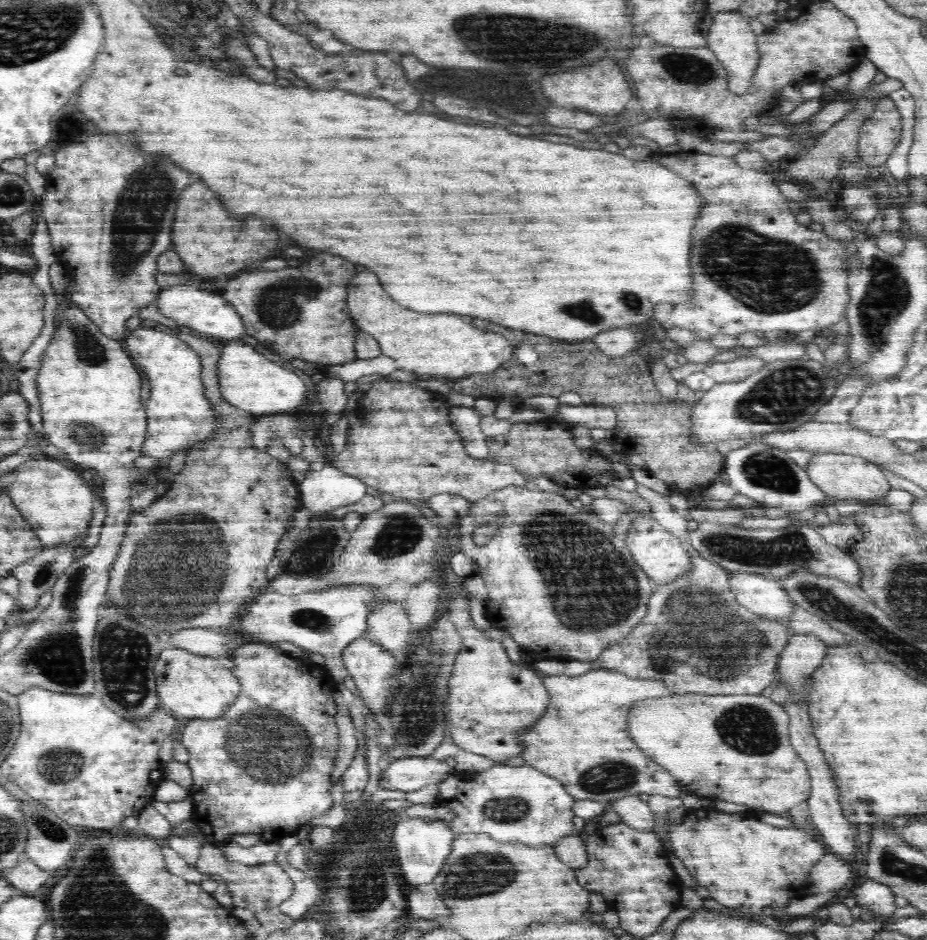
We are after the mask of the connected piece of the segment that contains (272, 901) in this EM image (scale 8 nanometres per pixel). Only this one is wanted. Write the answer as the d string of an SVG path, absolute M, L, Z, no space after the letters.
M206 842L200 850L199 859L195 864L196 870L206 877L216 877L224 880L233 898L233 907L246 910L260 911L280 906L294 894L293 880L289 874L276 862L261 865L247 865L240 861L230 861L223 856L218 842Z

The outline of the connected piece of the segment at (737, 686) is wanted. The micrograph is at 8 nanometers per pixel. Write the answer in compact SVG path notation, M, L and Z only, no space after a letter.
M684 540L683 546L686 549L686 554L690 555L690 572L683 573L682 576L674 578L674 581L671 581L668 586L660 586L652 598L650 598L650 604L648 604L648 614L646 618L640 622L640 626L634 628L634 632L630 632L626 638L622 637L619 640L614 640L612 644L608 644L606 648L600 652L600 656L594 662L592 662L593 669L608 669L612 672L620 672L624 676L630 676L630 678L656 678L656 680L662 680L666 682L670 689L676 688L680 693L695 693L702 695L754 695L761 694L763 690L767 687L773 686L777 683L778 677L776 672L778 669L780 655L784 650L789 636L792 634L788 625L784 622L778 622L777 620L770 620L769 618L762 618L753 612L750 612L747 608L744 608L740 603L735 599L734 594L732 594L730 583L729 583L729 574L728 572L714 564L713 561L706 560L705 557L700 556L688 545L688 541Z

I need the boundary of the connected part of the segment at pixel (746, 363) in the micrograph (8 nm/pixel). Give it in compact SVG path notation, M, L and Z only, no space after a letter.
M736 358L732 361L714 362L709 364L703 373L713 378L716 383L732 382L742 380L747 376L758 372L766 363L759 358Z

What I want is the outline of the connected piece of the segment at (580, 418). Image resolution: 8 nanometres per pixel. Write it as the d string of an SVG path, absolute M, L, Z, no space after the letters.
M583 404L580 406L558 405L557 418L562 422L584 424L589 429L614 429L617 424L614 409L606 405Z

